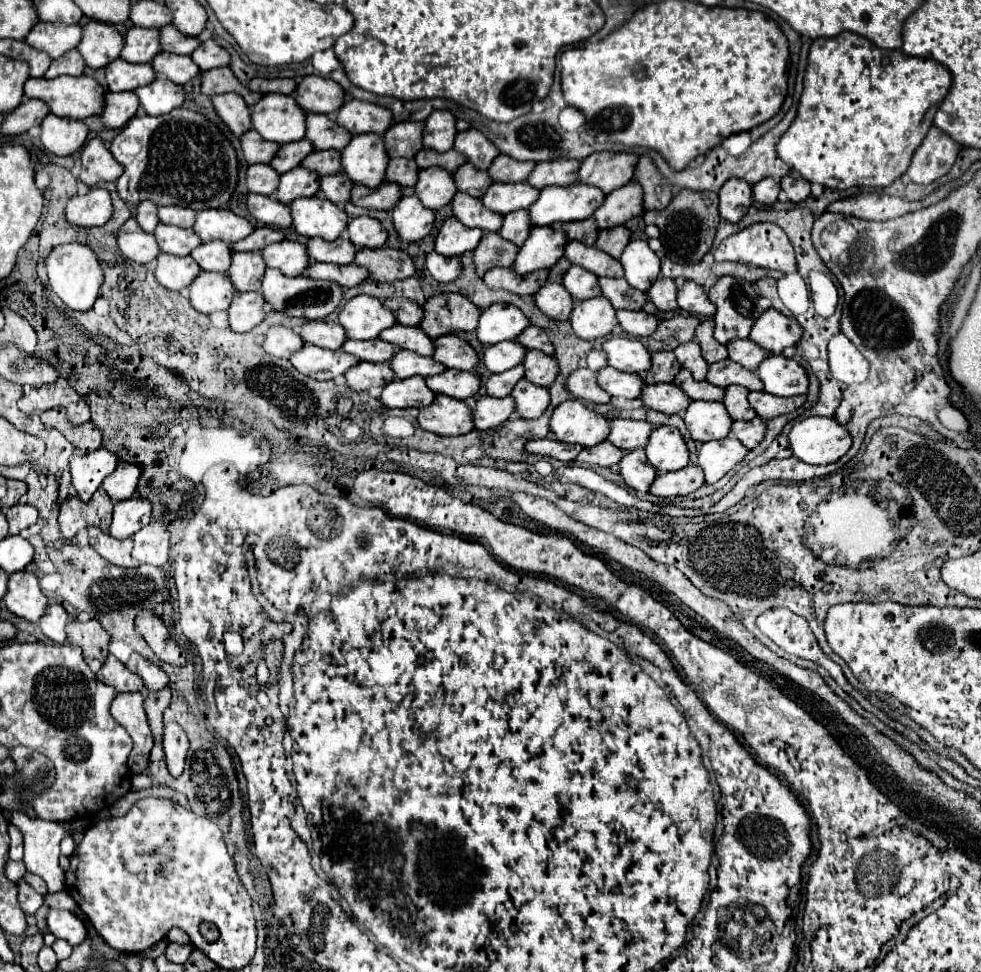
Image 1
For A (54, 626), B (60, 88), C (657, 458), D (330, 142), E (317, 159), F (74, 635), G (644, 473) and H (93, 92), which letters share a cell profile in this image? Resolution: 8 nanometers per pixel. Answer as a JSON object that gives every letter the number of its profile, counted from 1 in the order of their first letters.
{"A":1,"B":2,"C":3,"D":4,"E":5,"F":6,"G":7,"H":2}

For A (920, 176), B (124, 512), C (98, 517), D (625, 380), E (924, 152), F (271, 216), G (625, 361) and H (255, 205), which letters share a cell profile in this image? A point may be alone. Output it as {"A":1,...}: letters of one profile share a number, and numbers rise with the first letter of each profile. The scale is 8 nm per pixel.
{"A":1,"B":2,"C":3,"D":4,"E":1,"F":5,"G":6,"H":5}

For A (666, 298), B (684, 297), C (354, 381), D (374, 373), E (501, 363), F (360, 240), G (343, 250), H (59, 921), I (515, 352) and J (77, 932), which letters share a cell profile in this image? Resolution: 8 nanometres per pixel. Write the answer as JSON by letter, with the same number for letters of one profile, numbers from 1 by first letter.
{"A":1,"B":2,"C":3,"D":3,"E":4,"F":5,"G":6,"H":7,"I":4,"J":7}

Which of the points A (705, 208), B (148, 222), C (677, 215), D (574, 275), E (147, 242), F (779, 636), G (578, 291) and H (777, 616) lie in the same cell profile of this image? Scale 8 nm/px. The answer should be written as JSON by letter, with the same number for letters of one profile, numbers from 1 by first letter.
{"A":1,"B":2,"C":1,"D":3,"E":4,"F":5,"G":3,"H":5}

